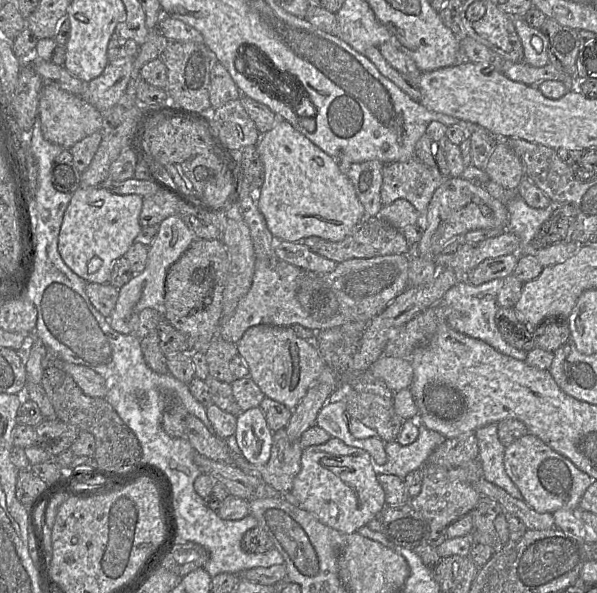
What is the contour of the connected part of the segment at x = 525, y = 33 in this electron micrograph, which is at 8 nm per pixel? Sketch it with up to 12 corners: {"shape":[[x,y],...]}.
{"shape":[[514,17],[524,62],[549,64],[549,38]]}

